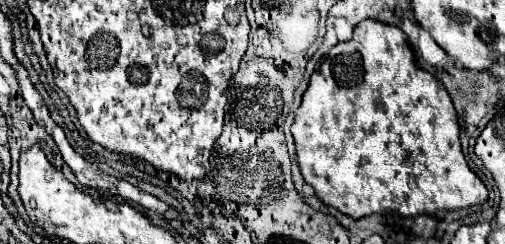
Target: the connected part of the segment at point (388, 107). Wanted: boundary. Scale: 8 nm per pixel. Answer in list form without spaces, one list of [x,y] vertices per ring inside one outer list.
[[[366,19],[366,21],[358,23],[348,41],[342,41],[342,43],[334,45],[330,49],[330,53],[322,57],[318,69],[310,77],[310,85],[308,85],[304,97],[302,97],[302,105],[298,107],[296,119],[292,123],[292,135],[294,135],[294,143],[296,143],[296,159],[298,159],[298,165],[300,165],[300,171],[306,179],[306,183],[314,187],[316,197],[324,205],[330,205],[330,207],[338,209],[340,213],[344,213],[352,219],[360,219],[360,217],[374,215],[374,213],[378,213],[378,215],[396,213],[396,215],[402,215],[402,217],[436,215],[438,211],[458,211],[458,209],[468,209],[468,207],[486,203],[488,189],[484,187],[480,177],[468,167],[468,163],[462,155],[462,149],[460,149],[458,133],[460,133],[458,115],[456,115],[456,109],[452,105],[452,99],[450,99],[448,91],[444,89],[444,85],[432,73],[418,67],[406,33],[398,27],[394,27],[394,25],[386,25],[386,23],[380,23],[380,21],[374,21],[374,19]]]

